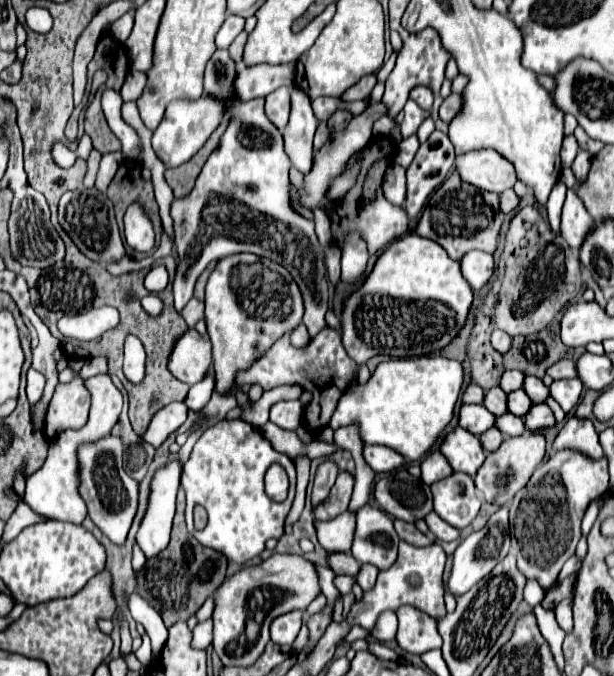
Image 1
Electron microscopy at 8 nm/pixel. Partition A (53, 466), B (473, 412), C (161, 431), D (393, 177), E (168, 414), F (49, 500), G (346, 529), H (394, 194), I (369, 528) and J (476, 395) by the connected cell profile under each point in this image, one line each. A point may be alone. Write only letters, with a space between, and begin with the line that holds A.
A F
B
C E
D H
G
I
J

